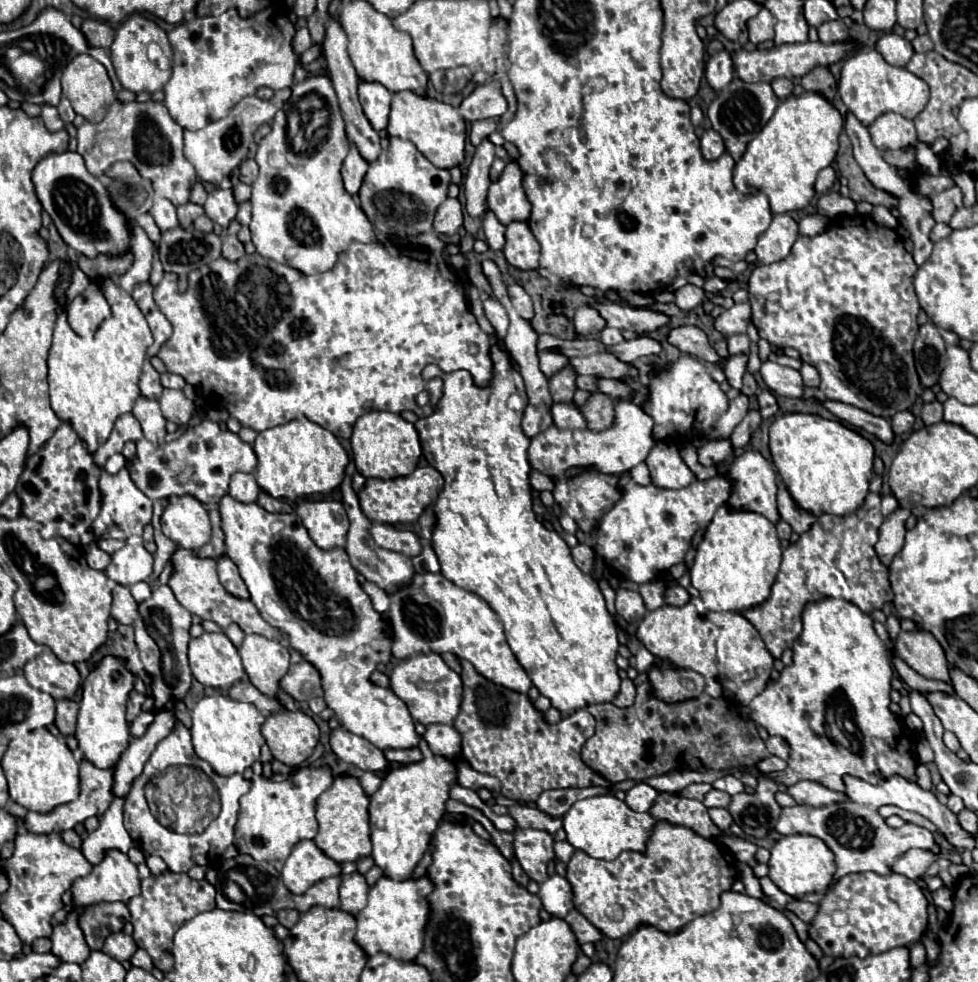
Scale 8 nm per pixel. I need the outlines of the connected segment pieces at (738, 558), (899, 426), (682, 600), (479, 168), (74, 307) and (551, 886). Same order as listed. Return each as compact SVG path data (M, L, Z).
M724 503L718 507L704 531L702 543L696 547L690 579L710 611L744 613L768 599L780 569L780 559L782 547L776 535L776 525L762 515L754 515L754 511L734 511Z
M900 411L892 417L892 429L896 435L902 435L902 433L908 433L914 425L914 415L910 411Z
M680 585L670 587L670 589L666 589L666 593L664 593L664 601L666 601L668 605L686 605L688 599L690 599L688 591L686 591L684 587L680 587Z
M484 141L468 167L464 179L464 197L466 197L466 211L472 219L482 217L486 211L486 195L490 187L490 167L494 161L494 145Z
M90 285L80 297L68 305L68 323L80 337L92 337L104 317L110 315L110 305L98 285Z
M558 873L550 875L542 885L540 885L540 901L542 907L554 915L554 917L566 917L568 911L574 907L574 893L566 877L560 877Z

